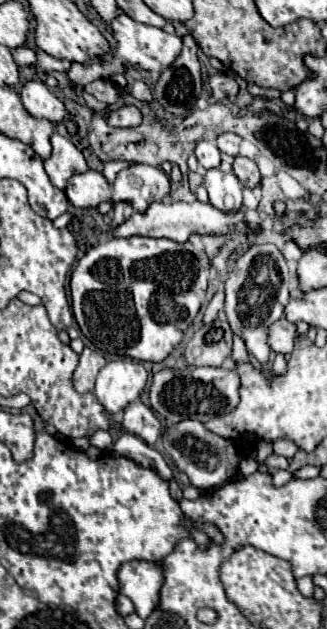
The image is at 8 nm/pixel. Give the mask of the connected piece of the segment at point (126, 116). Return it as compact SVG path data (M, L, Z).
M123 106L123 108L115 108L109 112L107 116L107 124L115 126L115 128L131 128L131 126L139 126L141 124L141 112L135 106Z

